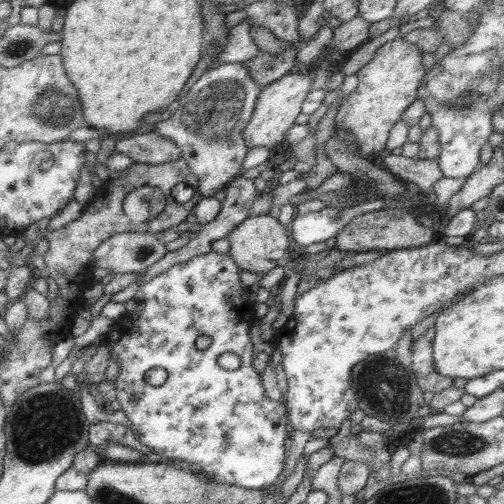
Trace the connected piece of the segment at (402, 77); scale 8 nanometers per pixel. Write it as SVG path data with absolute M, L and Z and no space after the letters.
M402 37L382 44L357 72L357 86L344 97L334 116L334 126L353 137L358 154L369 159L370 154L385 148L389 130L403 111L416 98L417 85L427 76L421 64L421 52Z

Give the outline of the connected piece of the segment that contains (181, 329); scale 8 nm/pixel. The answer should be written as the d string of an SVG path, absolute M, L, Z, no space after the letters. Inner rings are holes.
M210 251L207 254L193 257L185 263L173 264L171 268L160 272L157 276L153 276L147 282L139 285L133 299L137 301L136 307L133 313L125 313L115 321L111 330L105 334L104 343L108 346L110 352L110 363L112 360L117 360L120 366L119 375L113 380L115 383L116 400L120 404L120 410L122 410L128 420L131 422L130 428L135 435L135 438L142 445L151 448L151 452L158 454L162 458L178 459L188 464L197 464L202 468L202 472L207 475L215 477L216 482L229 483L235 486L242 486L246 489L261 489L271 483L273 483L281 470L284 467L285 448L283 442L290 434L288 429L288 418L286 415L287 407L284 405L283 400L271 401L267 397L263 396L263 387L261 387L260 374L251 367L251 361L254 356L251 351L251 341L249 341L249 328L253 325L253 322L257 320L254 312L254 303L251 303L249 298L249 288L243 286L239 280L240 269L233 263L233 259L229 257L229 254L216 254ZM200 334L209 336L212 342L211 345L204 350L197 350L195 348L195 338ZM223 352L233 352L240 358L241 364L237 369L225 370L217 365L217 356L223 354ZM149 368L163 368L166 370L167 378L165 382L159 387L153 387L145 380L143 380L143 374L149 370Z

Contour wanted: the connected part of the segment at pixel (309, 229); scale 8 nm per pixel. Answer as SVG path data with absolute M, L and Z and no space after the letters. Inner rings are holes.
M379 195L368 201L357 202L351 208L343 208L343 210L324 207L317 212L307 212L304 216L294 213L287 231L295 243L303 249L311 244L334 238L341 228L349 225L351 220L360 215L381 213L384 202L390 201Z

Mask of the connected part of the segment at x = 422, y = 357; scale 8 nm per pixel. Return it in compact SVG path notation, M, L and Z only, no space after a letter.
M430 326L421 337L415 339L411 345L412 369L416 376L417 386L422 392L434 394L451 387L452 379L441 376L433 366L432 340L435 327Z

